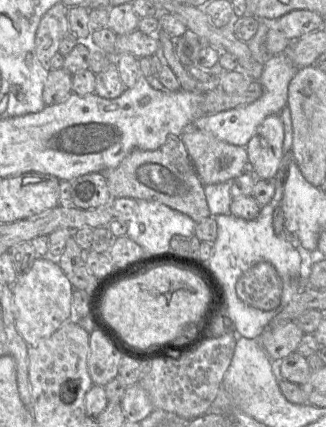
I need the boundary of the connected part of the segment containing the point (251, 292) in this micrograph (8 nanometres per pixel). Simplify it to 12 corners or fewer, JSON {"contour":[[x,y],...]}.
{"contour":[[261,261],[237,281],[247,305],[270,311],[281,304],[282,280]]}

